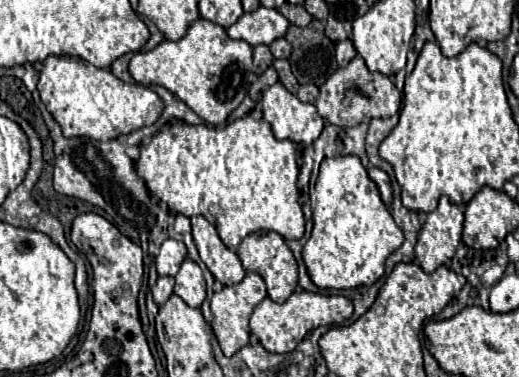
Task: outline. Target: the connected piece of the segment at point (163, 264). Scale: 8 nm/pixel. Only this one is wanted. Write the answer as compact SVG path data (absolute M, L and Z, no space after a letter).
M168 238L164 240L160 254L156 256L156 270L158 276L176 276L180 264L186 260L186 246L180 240Z

